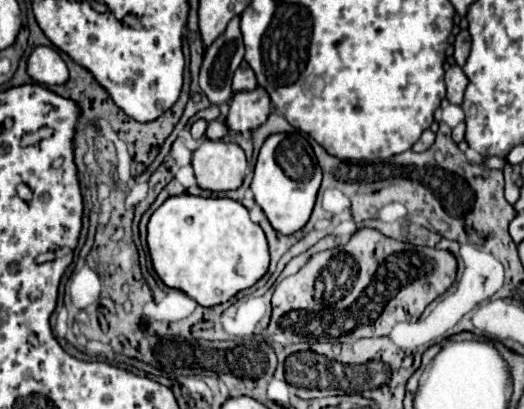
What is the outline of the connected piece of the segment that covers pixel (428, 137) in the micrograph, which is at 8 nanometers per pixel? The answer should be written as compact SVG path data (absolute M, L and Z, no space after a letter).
M426 130L426 132L420 136L420 140L412 146L412 150L414 150L414 152L424 152L424 150L428 150L428 148L432 146L432 142L434 142L434 132L432 132L432 130Z

